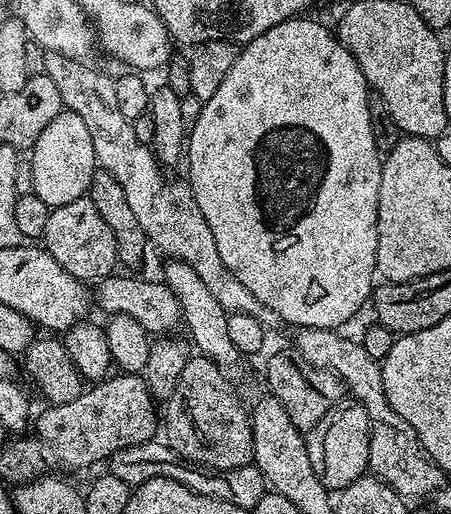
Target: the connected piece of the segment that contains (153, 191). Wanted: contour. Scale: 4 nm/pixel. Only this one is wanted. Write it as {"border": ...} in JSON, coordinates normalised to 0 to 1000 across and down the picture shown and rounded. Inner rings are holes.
{"border":[[[102,101],[100,144],[131,169],[137,206],[151,218],[175,224],[202,261],[202,278],[211,284],[215,319],[231,335],[246,340],[273,364],[273,379],[290,401],[308,442],[317,442],[322,467],[368,502],[415,512],[441,545],[459,556],[459,566],[486,582],[501,609],[537,609],[557,613],[557,621],[574,621],[574,628],[590,636],[616,630],[619,619],[601,597],[574,589],[530,543],[494,512],[486,496],[486,481],[477,481],[477,457],[468,457],[468,442],[459,442],[459,426],[450,426],[450,411],[441,411],[441,395],[432,395],[432,379],[424,364],[408,350],[386,360],[366,354],[361,323],[348,311],[348,300],[337,288],[308,278],[299,263],[293,235],[273,232],[264,206],[255,195],[255,156],[215,134],[188,126],[186,117],[151,111],[137,103]]]}

